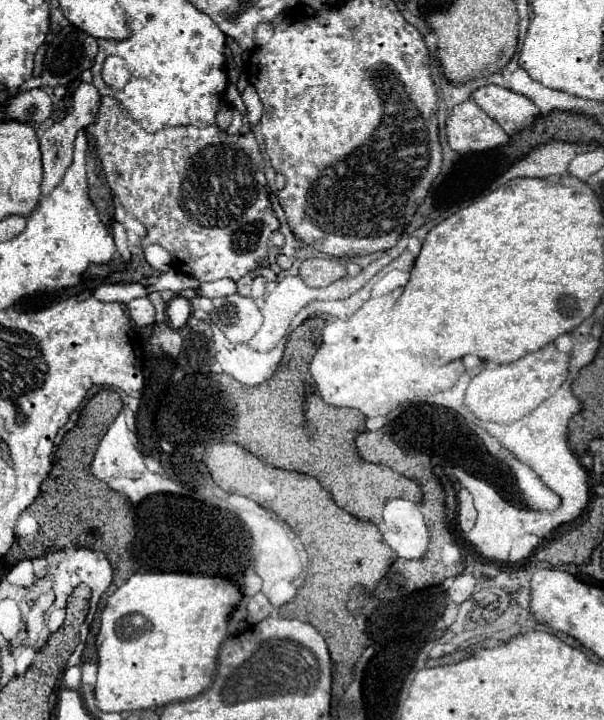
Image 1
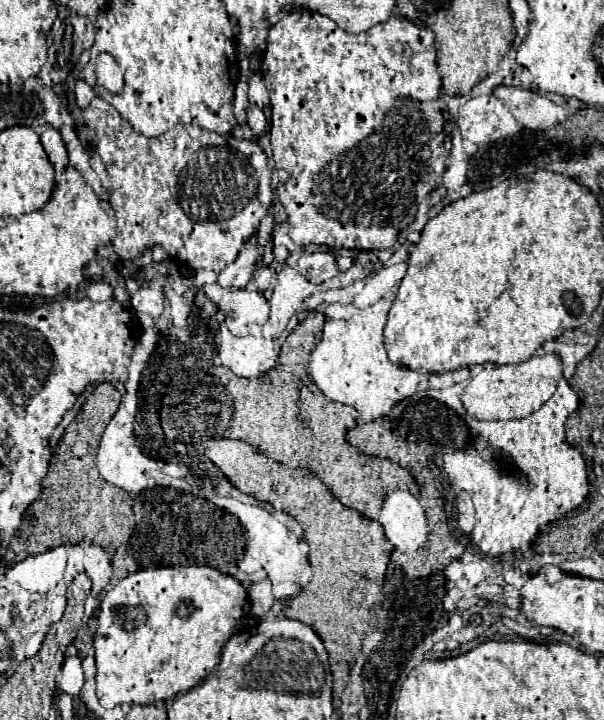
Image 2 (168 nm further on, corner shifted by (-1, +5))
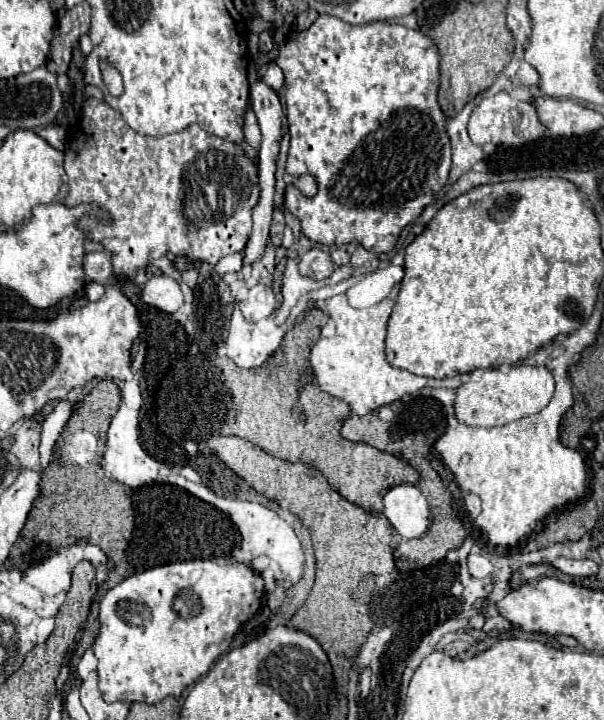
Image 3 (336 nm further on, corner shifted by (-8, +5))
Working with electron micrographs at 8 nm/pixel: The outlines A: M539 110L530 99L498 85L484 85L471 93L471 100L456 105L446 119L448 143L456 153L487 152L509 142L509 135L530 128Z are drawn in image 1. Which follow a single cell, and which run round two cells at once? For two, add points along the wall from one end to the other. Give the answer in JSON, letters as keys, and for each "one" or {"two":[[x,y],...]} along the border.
{"A":{"two":[[471,99],[490,117],[508,136]]}}

